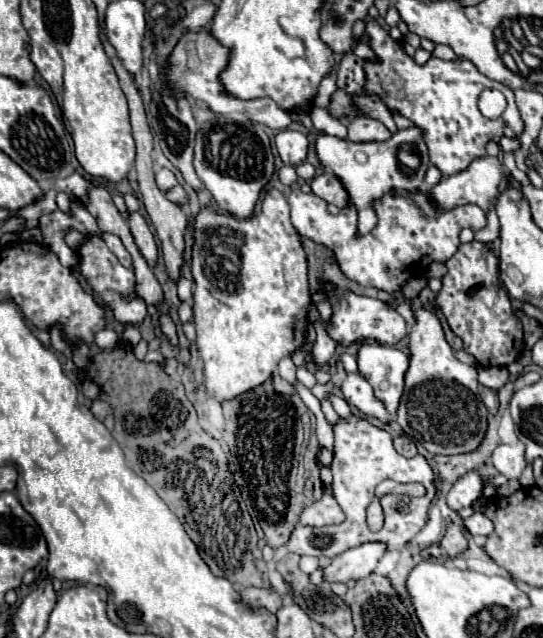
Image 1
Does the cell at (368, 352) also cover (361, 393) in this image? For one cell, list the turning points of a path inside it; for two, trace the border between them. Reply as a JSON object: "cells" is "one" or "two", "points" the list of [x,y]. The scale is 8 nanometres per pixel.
{"cells":"two","points":[[359,373],[373,388],[375,399],[378,399],[385,406],[386,412],[389,412],[390,416],[394,418]]}

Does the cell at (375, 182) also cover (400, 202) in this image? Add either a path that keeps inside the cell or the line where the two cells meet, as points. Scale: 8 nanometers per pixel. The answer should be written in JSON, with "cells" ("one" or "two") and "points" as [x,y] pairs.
{"cells":"two","points":[[350,204],[357,210],[357,235],[363,236],[369,234],[377,225],[378,217],[375,203],[380,201],[387,193],[416,193],[423,189]]}

